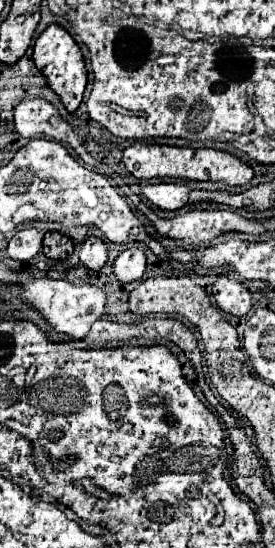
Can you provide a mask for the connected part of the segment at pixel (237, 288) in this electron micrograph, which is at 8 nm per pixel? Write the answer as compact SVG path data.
M216 276L216 282L212 284L212 294L216 298L216 304L234 316L244 316L252 308L252 296L248 288L230 276Z

